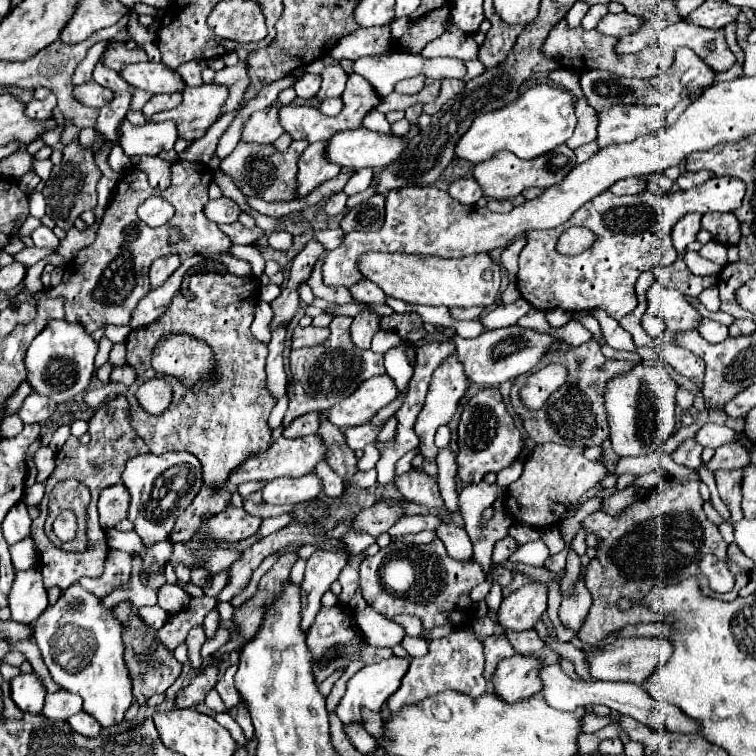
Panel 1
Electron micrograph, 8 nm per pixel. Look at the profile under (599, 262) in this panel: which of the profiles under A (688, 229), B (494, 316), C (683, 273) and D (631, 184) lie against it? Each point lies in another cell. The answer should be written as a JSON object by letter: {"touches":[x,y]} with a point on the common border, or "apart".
{"A":{"touches":[675,224]},"B":{"touches":[526,301]},"C":{"touches":[665,265]},"D":{"touches":[626,195]}}

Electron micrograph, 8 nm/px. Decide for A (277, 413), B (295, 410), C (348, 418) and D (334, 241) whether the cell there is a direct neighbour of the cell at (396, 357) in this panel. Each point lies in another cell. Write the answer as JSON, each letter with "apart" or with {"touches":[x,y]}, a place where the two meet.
{"A":"apart","B":{"touches":[384,364]},"C":{"touches":[394,382]},"D":"apart"}

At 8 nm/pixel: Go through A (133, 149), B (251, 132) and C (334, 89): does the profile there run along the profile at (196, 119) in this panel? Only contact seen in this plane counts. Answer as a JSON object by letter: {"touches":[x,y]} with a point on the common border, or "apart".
{"A":{"touches":[171,120]},"B":"apart","C":"apart"}

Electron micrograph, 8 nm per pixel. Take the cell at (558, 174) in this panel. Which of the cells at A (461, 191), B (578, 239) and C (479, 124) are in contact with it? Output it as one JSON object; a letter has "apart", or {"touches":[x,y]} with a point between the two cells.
{"A":{"touches":[478,183]},"B":"apart","C":{"touches":[517,155]}}

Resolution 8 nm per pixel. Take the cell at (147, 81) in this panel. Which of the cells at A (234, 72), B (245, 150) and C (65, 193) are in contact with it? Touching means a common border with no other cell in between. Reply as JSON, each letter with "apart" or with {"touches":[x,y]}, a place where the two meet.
{"A":"apart","B":"apart","C":"apart"}

